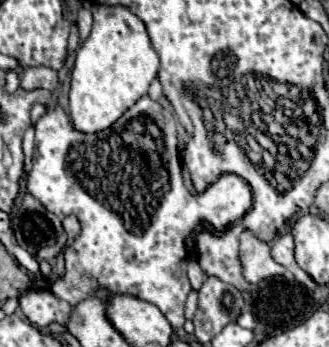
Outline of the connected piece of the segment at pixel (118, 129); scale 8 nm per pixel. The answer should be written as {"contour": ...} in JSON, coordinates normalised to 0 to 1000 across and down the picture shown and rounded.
{"contour":[[[453,277],[416,288],[337,369],[289,386],[228,375],[210,329],[179,300],[155,305],[112,346],[100,484],[82,501],[82,548],[179,628],[228,617],[246,634],[246,674],[198,715],[204,784],[155,813],[149,841],[161,853],[228,882],[283,853],[289,830],[319,830],[343,847],[410,847],[471,876],[523,942],[556,942],[562,870],[581,841],[562,692],[605,651],[678,669],[714,646],[763,599],[763,536],[714,501],[678,501],[617,559],[574,559],[550,513],[532,363],[526,329]]]}

